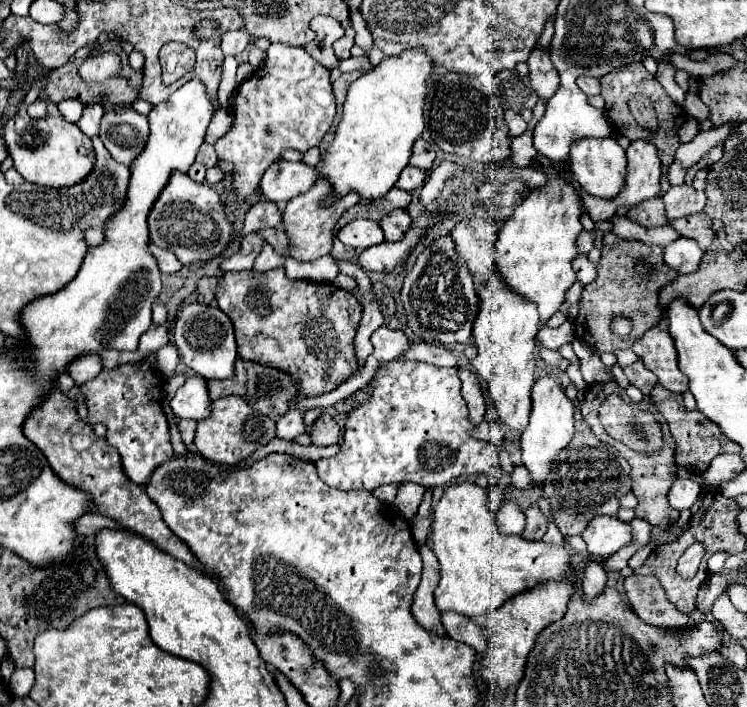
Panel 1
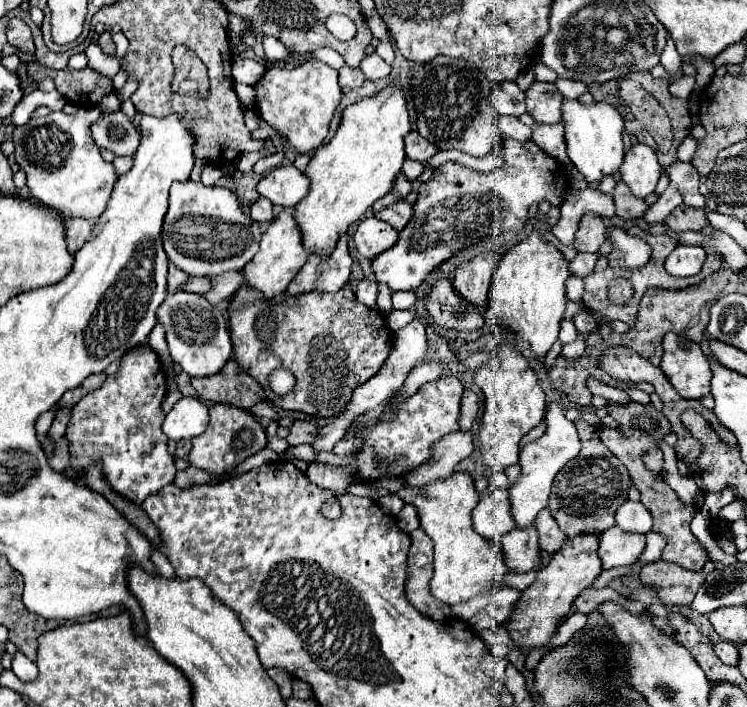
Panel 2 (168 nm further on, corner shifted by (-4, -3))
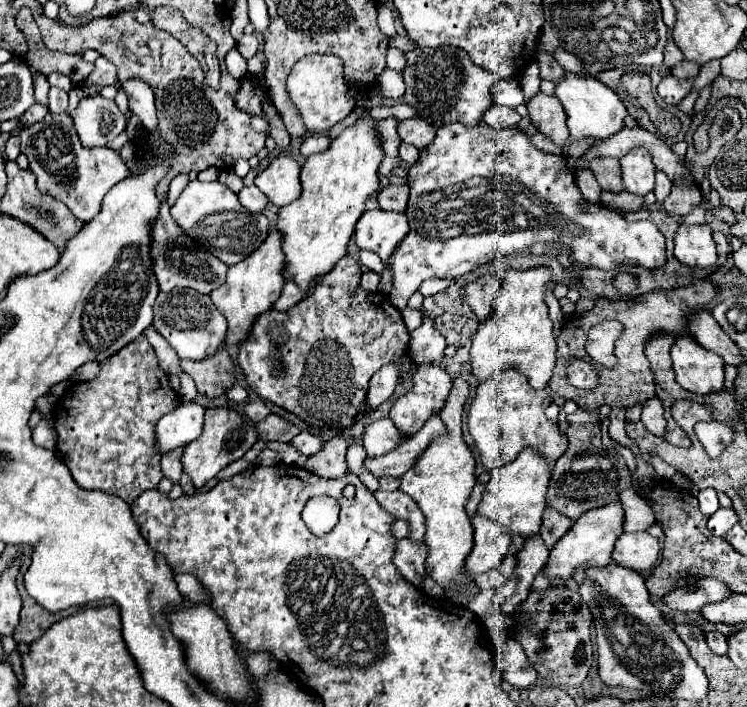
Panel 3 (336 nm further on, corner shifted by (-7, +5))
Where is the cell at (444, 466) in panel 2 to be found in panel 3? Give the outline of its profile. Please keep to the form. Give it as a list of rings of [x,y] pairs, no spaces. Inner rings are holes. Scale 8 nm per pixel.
[[[440,417],[428,419],[428,423],[414,435],[408,437],[404,443],[394,447],[390,453],[374,459],[366,459],[364,465],[374,477],[380,475],[392,475],[392,477],[402,477],[416,461],[418,457],[426,451],[426,447],[436,441],[440,435],[446,435],[446,425],[442,423]]]

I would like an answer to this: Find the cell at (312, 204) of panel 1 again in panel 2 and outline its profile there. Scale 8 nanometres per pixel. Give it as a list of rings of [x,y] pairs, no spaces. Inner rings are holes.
[[[283,209],[281,215],[263,233],[257,255],[241,269],[241,275],[245,277],[245,285],[261,291],[267,299],[273,299],[275,295],[287,289],[289,281],[297,275],[297,271],[303,267],[307,259],[309,259],[309,251],[305,251],[301,245],[301,233],[293,219],[293,209]]]

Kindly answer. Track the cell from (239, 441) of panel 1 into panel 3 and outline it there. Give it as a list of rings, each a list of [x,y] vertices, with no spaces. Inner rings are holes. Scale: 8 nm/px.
[[[230,407],[206,409],[202,435],[198,439],[194,439],[190,445],[186,445],[186,449],[184,449],[184,457],[182,457],[184,471],[192,477],[192,483],[196,485],[196,489],[200,489],[206,481],[216,477],[218,471],[222,471],[232,461],[240,459],[256,441],[258,441],[258,431],[254,429],[254,423],[248,421],[238,411],[234,411]]]

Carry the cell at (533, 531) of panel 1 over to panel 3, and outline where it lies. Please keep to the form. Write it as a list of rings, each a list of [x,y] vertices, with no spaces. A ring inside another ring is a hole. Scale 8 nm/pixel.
[[[550,507],[544,509],[540,537],[544,539],[544,543],[548,547],[552,547],[570,527],[572,527],[572,521],[566,515],[562,515],[562,513],[558,513],[556,509],[550,509]]]

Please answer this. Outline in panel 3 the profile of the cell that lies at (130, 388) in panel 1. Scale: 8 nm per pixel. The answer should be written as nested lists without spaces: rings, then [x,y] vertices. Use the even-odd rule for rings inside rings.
[[[146,335],[102,361],[100,375],[92,381],[72,385],[66,397],[62,397],[52,411],[58,431],[58,451],[64,457],[74,481],[82,489],[102,489],[122,497],[128,505],[132,505],[132,501],[144,491],[158,487],[162,469],[160,457],[154,457],[154,453],[160,453],[158,445],[154,445],[154,425],[158,423],[158,417],[166,415],[178,403],[178,395],[170,389],[168,375],[160,369],[154,347],[148,343]]]

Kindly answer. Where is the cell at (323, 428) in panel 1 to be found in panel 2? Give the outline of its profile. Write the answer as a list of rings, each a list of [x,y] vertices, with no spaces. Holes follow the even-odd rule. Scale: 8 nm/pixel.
[[[295,419],[289,425],[289,435],[287,435],[287,443],[289,447],[295,445],[303,445],[303,443],[311,443],[315,439],[315,433],[319,431],[319,427],[313,421],[307,419]]]

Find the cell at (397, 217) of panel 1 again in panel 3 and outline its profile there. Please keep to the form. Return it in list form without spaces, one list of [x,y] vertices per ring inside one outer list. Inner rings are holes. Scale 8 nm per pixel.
[[[388,185],[378,193],[378,203],[384,211],[404,213],[408,203],[408,185]]]

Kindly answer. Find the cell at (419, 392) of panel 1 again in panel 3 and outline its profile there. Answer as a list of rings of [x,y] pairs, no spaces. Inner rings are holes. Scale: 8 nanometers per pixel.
[[[420,365],[412,378],[412,389],[400,397],[390,419],[406,437],[418,433],[432,415],[440,415],[452,389],[452,377],[435,365]]]

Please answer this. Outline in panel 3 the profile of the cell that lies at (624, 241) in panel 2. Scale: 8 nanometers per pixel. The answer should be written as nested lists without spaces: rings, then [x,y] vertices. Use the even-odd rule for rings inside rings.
[[[450,123],[450,125],[444,125],[436,131],[436,139],[420,151],[420,161],[410,167],[408,171],[408,187],[410,187],[410,201],[408,201],[408,209],[406,209],[406,217],[410,221],[410,233],[402,239],[402,245],[398,245],[398,249],[394,251],[394,257],[390,259],[390,271],[394,273],[394,289],[390,291],[390,301],[396,305],[396,309],[404,309],[410,295],[418,289],[418,285],[426,279],[434,279],[434,277],[440,277],[440,279],[458,279],[474,269],[478,269],[480,265],[484,263],[490,263],[502,255],[510,255],[514,251],[522,251],[524,247],[530,247],[534,243],[546,243],[546,241],[554,241],[554,243],[560,243],[560,245],[568,245],[572,249],[572,257],[574,257],[574,267],[598,267],[598,269],[616,269],[620,265],[638,265],[638,267],[644,267],[644,269],[656,269],[656,267],[662,267],[666,263],[666,247],[664,247],[664,235],[658,231],[658,227],[650,221],[636,221],[636,223],[628,223],[624,219],[622,213],[618,211],[612,211],[608,207],[602,207],[602,205],[590,205],[590,207],[582,207],[582,193],[576,185],[576,179],[574,175],[570,173],[568,165],[566,165],[566,157],[562,155],[554,155],[554,153],[546,153],[546,151],[540,151],[538,147],[534,147],[534,143],[530,141],[530,137],[512,127],[512,129],[490,129],[488,125],[478,125],[476,129],[468,129],[460,123]]]

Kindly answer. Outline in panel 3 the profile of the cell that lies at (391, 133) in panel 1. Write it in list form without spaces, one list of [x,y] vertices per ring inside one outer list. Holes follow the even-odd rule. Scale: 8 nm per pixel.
[[[362,115],[356,119],[354,125],[346,127],[336,139],[332,139],[326,151],[310,155],[300,173],[302,195],[294,203],[282,207],[278,213],[278,229],[284,233],[284,245],[282,245],[286,255],[284,277],[294,279],[300,289],[306,289],[314,277],[328,273],[336,265],[336,261],[340,261],[346,255],[346,245],[354,233],[356,221],[364,213],[364,203],[368,201],[370,195],[374,195],[380,189],[378,169],[384,159],[384,153],[376,123],[378,121],[372,119],[370,115]]]

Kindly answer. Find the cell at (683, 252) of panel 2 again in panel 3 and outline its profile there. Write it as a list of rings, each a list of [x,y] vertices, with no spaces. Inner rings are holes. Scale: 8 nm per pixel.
[[[680,225],[674,237],[674,257],[688,267],[710,267],[716,263],[716,245],[708,225]]]

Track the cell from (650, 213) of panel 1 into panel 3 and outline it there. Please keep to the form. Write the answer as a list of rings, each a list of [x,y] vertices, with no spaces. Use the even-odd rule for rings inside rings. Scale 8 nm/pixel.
[[[602,157],[602,159],[594,159],[590,163],[590,169],[594,171],[600,187],[604,191],[612,191],[612,193],[622,193],[622,173],[620,173],[620,163],[618,159],[612,157]]]

